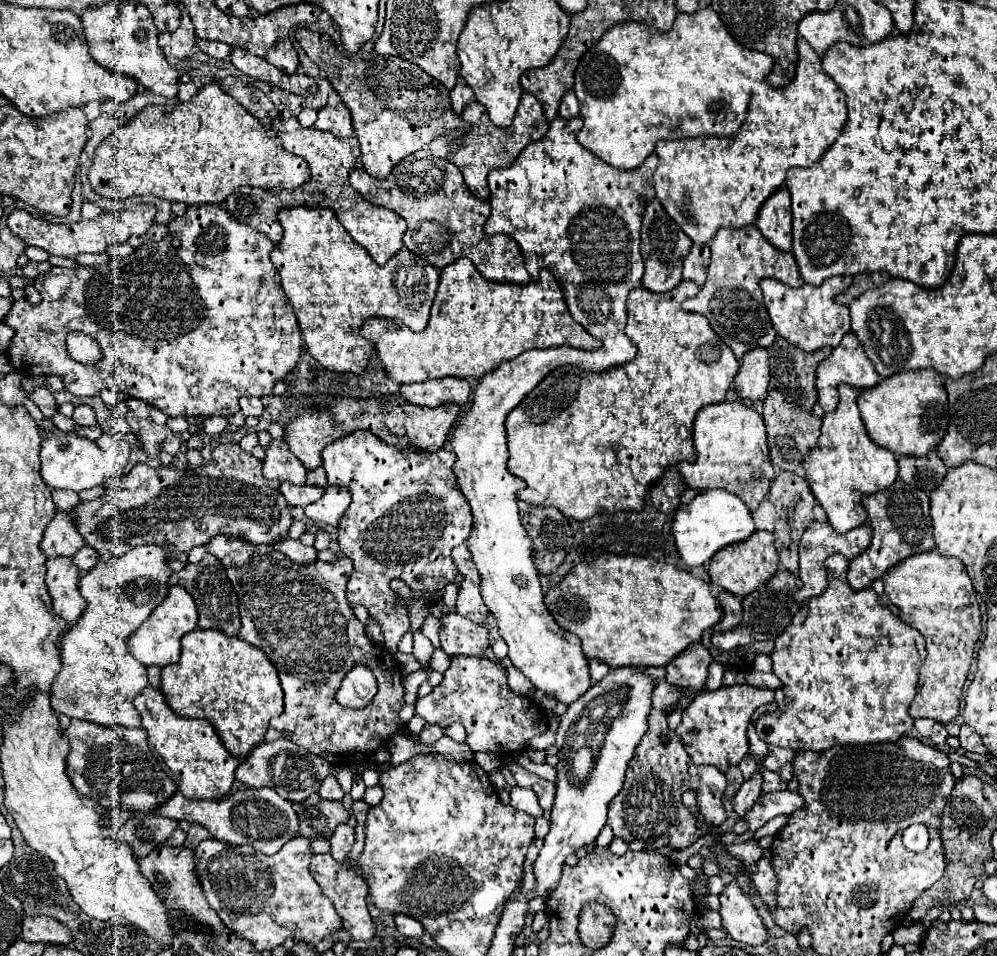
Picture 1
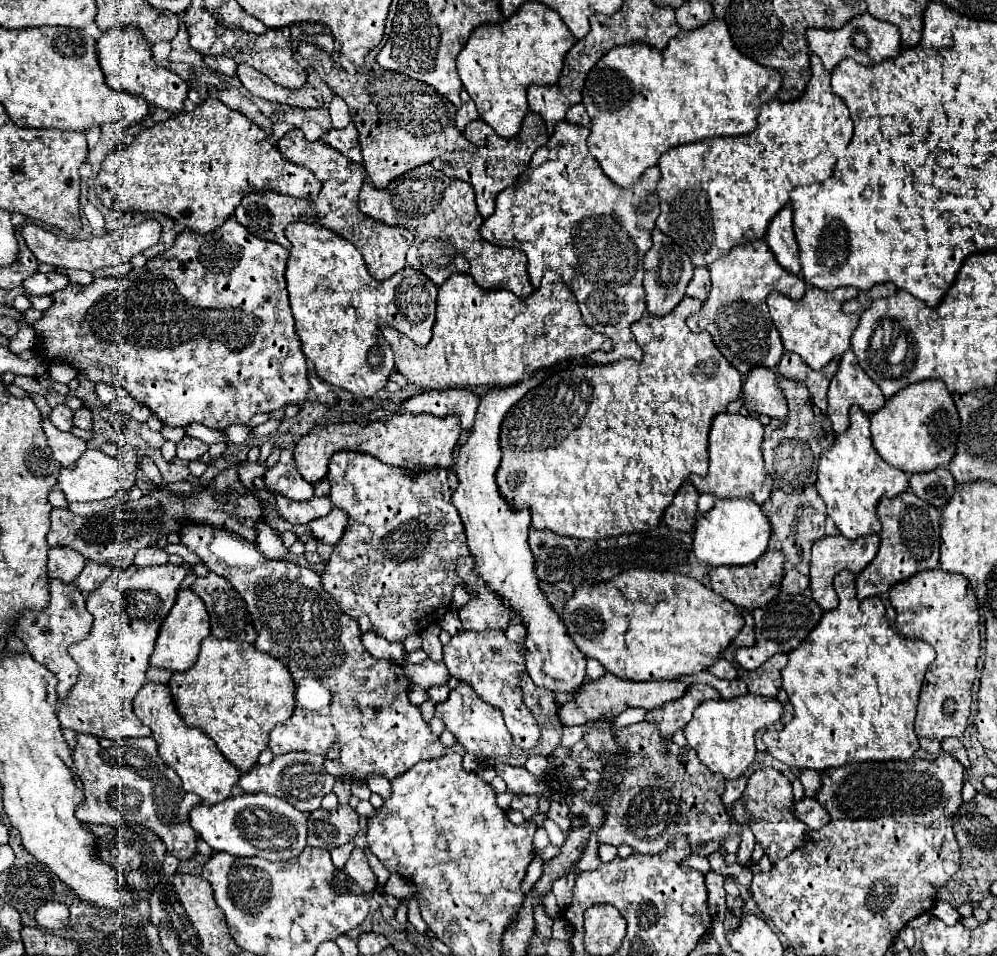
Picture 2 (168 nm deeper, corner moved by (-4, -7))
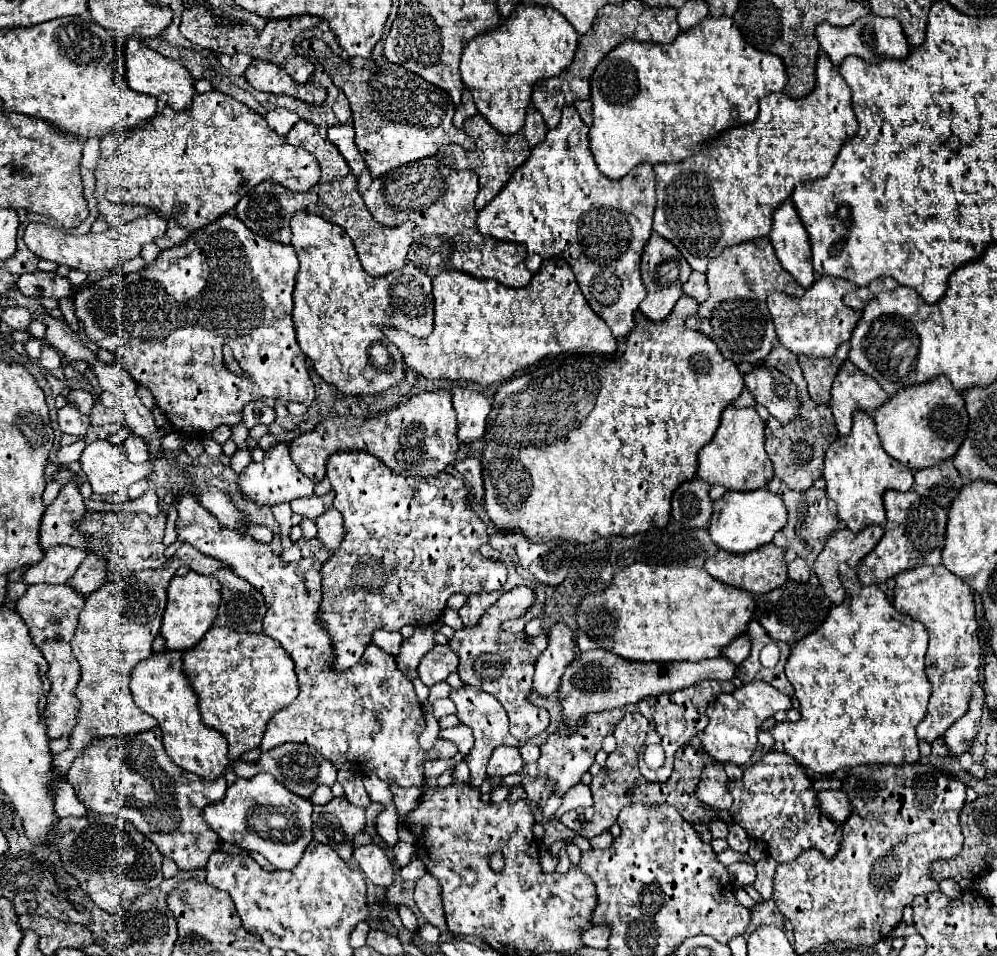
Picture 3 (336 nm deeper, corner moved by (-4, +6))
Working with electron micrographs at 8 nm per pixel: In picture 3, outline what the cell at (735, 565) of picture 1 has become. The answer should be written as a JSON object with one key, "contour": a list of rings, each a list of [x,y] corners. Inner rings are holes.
{"contour":[[[765,544],[753,552],[747,554],[731,554],[725,550],[719,550],[717,554],[713,554],[711,558],[707,558],[705,562],[705,570],[721,580],[723,584],[741,588],[745,592],[751,592],[755,596],[765,594],[777,586],[781,586],[787,580],[787,562],[785,562],[785,548],[779,548],[775,544]]]}

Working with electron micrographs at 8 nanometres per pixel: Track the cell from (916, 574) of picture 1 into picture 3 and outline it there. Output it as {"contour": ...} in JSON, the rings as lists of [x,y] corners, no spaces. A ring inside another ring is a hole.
{"contour":[[[941,564],[939,566],[917,566],[913,570],[905,570],[905,572],[897,574],[895,582],[897,582],[895,600],[893,600],[895,610],[921,622],[929,630],[929,650],[925,656],[925,672],[927,672],[927,680],[933,686],[933,692],[929,698],[927,714],[917,726],[917,738],[933,742],[937,736],[943,736],[945,730],[967,712],[971,690],[977,684],[979,666],[981,666],[981,662],[979,662],[981,646],[979,646],[979,638],[977,638],[979,626],[975,622],[975,600],[973,600],[973,594],[971,594],[971,588],[967,586],[967,582],[957,578],[953,572],[949,572]]]}

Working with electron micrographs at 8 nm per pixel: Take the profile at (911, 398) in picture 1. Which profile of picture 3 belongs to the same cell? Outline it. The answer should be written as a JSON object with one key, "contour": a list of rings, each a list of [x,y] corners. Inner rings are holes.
{"contour":[[[941,376],[919,386],[907,386],[891,396],[883,406],[873,412],[873,420],[885,452],[905,464],[911,470],[935,466],[937,462],[951,458],[967,434],[967,412],[963,396],[953,390],[949,378]],[[957,412],[957,426],[955,426]]]}

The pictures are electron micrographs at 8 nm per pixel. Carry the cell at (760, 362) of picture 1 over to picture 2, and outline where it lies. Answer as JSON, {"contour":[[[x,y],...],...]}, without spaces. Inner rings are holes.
{"contour":[[[757,367],[747,375],[743,383],[743,403],[747,411],[773,419],[785,419],[789,413],[787,399],[777,387],[777,375],[767,367]]]}

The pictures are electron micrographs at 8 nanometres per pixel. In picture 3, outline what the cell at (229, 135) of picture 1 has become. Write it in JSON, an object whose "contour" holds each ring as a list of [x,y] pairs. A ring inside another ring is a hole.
{"contour":[[[211,90],[207,94],[195,94],[187,110],[175,112],[167,106],[141,130],[135,130],[135,134],[125,140],[107,160],[107,174],[107,198],[111,202],[145,204],[153,210],[165,212],[187,230],[199,230],[233,210],[241,196],[265,180],[273,180],[291,192],[307,192],[319,182],[319,164],[317,158],[303,146],[291,146],[285,138],[271,132],[261,114],[249,110],[245,104],[229,98],[223,92]]]}

